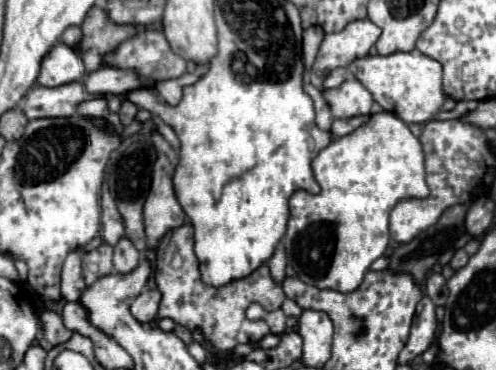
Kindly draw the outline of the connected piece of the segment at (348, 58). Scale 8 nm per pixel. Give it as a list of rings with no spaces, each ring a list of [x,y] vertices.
[[[369,19],[351,21],[343,31],[325,35],[319,55],[309,71],[309,81],[323,91],[323,81],[335,67],[347,67],[353,59],[363,57],[377,43],[381,29]]]

